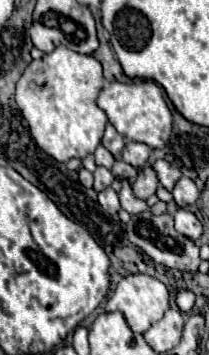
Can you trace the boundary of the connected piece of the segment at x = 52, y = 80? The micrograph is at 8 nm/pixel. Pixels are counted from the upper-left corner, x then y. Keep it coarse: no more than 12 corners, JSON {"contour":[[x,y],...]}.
{"contour":[[58,45],[16,103],[36,145],[66,163],[94,153],[108,115],[102,65]]}

